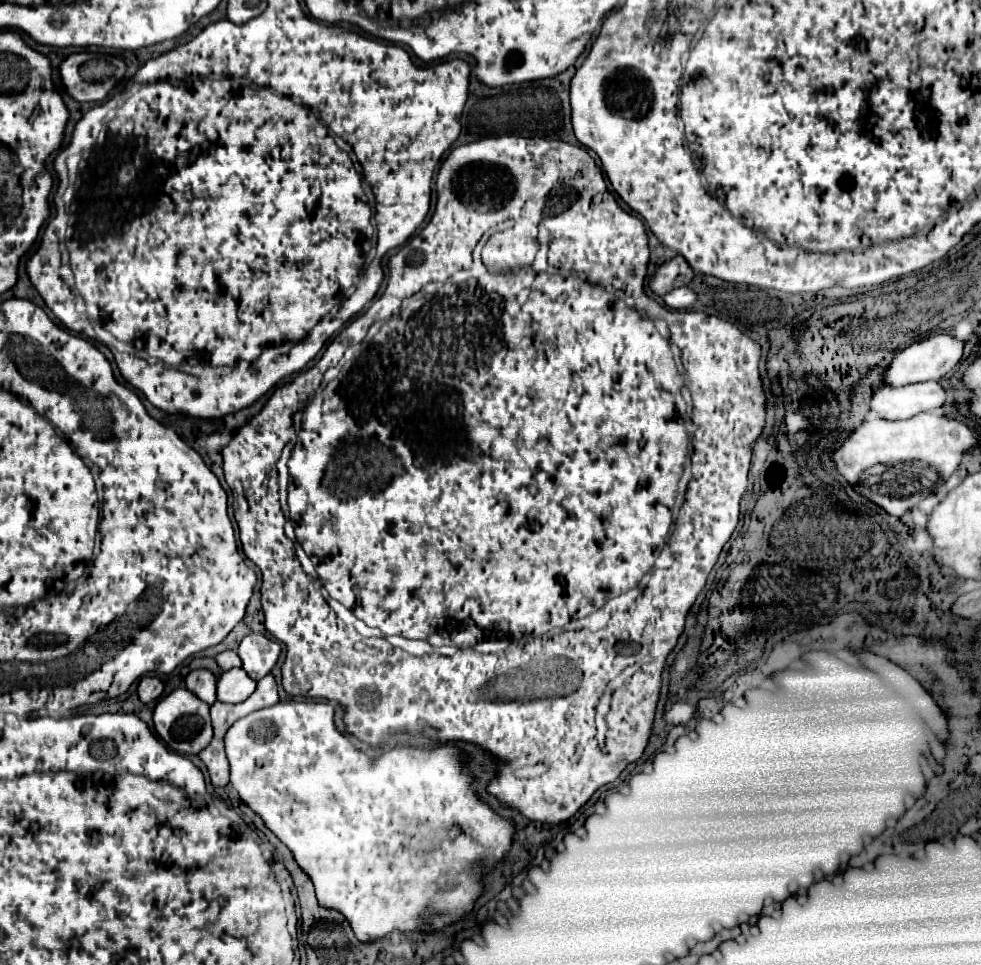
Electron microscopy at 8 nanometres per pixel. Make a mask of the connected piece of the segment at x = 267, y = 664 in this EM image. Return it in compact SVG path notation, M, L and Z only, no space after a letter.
M248 634L238 646L238 656L244 672L252 680L260 680L276 664L280 656L280 644L262 634Z

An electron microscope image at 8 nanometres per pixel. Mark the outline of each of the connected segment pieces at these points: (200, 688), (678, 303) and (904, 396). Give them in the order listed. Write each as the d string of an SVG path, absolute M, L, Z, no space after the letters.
M204 668L192 670L184 678L184 684L202 702L206 702L206 704L214 704L216 702L216 678L214 678L214 674L210 670L204 670Z
M676 288L676 290L670 290L668 294L662 296L664 304L668 308L674 308L674 310L686 310L692 306L692 302L696 300L696 294L690 290L690 288Z
M918 382L900 388L878 386L868 400L874 414L884 420L908 420L920 412L940 408L944 404L944 390L938 382Z

